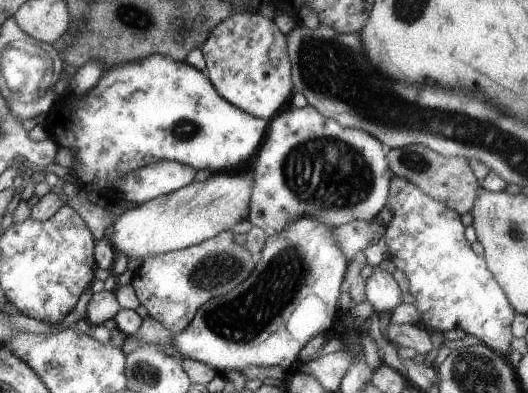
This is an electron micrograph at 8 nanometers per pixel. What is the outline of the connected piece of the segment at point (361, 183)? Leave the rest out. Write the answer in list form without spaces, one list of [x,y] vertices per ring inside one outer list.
[[[289,105],[278,117],[270,122],[266,141],[260,148],[260,158],[256,158],[255,185],[254,192],[251,194],[251,215],[247,220],[252,225],[261,228],[266,235],[282,232],[288,224],[296,222],[296,218],[302,218],[302,216],[318,218],[320,222],[324,222],[324,226],[333,226],[333,228],[348,225],[348,222],[356,220],[373,220],[385,209],[386,202],[388,202],[388,192],[390,192],[390,182],[392,182],[395,175],[390,168],[387,154],[388,151],[380,143],[380,140],[376,139],[374,135],[368,134],[367,131],[340,126],[334,118],[328,118],[322,112],[316,110],[315,107],[307,105],[305,108],[295,108]]]

